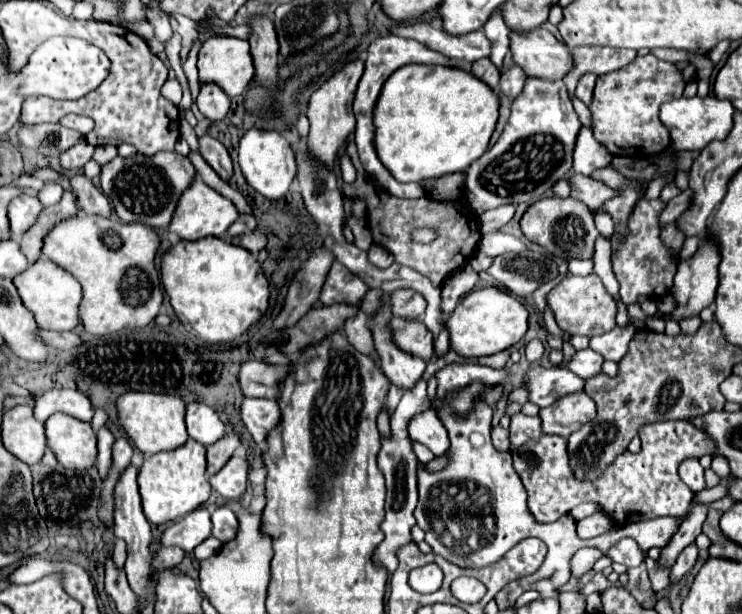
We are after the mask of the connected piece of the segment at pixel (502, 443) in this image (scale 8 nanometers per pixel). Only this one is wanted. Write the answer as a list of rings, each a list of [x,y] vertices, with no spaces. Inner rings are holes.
[[[494,426],[492,432],[490,432],[490,438],[492,438],[492,444],[494,448],[498,450],[508,450],[508,430],[504,430],[502,426]]]

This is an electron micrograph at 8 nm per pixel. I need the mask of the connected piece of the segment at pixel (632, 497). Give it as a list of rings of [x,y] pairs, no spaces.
[[[686,420],[650,424],[640,430],[640,440],[638,454],[622,452],[596,480],[578,480],[572,474],[566,438],[562,436],[544,434],[538,440],[528,440],[516,448],[512,452],[514,470],[520,474],[528,492],[528,508],[534,518],[538,518],[538,522],[554,522],[582,502],[596,502],[616,526],[660,516],[684,518],[688,514],[692,492],[680,480],[676,464],[684,458],[711,455],[716,450],[716,442],[704,430]]]

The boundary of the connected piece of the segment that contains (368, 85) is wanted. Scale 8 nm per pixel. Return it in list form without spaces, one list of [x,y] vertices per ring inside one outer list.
[[[386,36],[386,38],[378,38],[370,44],[368,48],[368,58],[366,58],[366,70],[364,70],[364,76],[358,84],[358,90],[356,90],[356,100],[354,100],[354,112],[356,112],[356,134],[354,134],[354,142],[358,146],[358,154],[360,154],[360,162],[364,166],[364,170],[368,172],[368,176],[380,186],[384,188],[386,192],[390,192],[392,196],[398,196],[398,198],[422,198],[424,192],[422,192],[422,186],[420,184],[400,184],[392,178],[392,174],[388,174],[388,170],[382,166],[382,162],[376,158],[376,152],[374,152],[374,146],[372,146],[372,138],[374,138],[374,126],[372,126],[372,110],[374,110],[374,104],[378,100],[378,94],[380,94],[380,88],[382,84],[390,78],[392,72],[396,72],[398,68],[406,66],[406,64],[440,64],[440,66],[458,66],[454,60],[446,58],[444,54],[428,48],[426,44],[418,42],[418,40],[410,40],[410,38],[400,38],[400,36]]]

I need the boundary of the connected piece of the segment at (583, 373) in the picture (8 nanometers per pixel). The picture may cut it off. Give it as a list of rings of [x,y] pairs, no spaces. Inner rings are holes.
[[[586,348],[586,350],[578,350],[578,352],[572,356],[570,362],[560,362],[558,366],[560,366],[560,368],[568,368],[568,370],[574,372],[578,378],[588,380],[590,376],[594,376],[594,374],[600,372],[602,362],[604,362],[604,358],[602,358],[598,352]]]

